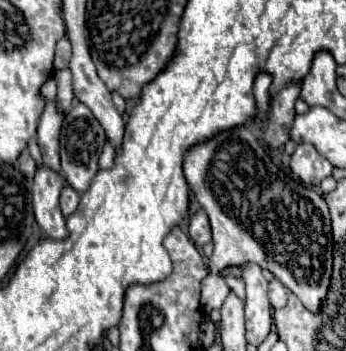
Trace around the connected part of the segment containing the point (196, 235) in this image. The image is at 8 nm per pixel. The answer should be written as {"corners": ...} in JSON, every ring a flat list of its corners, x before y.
{"corners":[[199,210,199,212,195,212,195,214,191,216,189,236,191,236,191,240,193,240,199,248,203,248,207,242,211,242,211,226,209,226,209,220,207,220,207,216,205,216,203,210]]}

